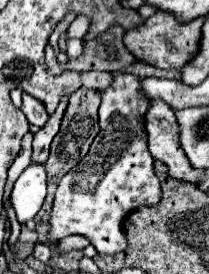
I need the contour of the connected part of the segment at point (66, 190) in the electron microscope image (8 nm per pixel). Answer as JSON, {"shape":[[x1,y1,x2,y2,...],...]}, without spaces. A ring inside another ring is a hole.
{"shape":[[116,75,112,85,102,91,100,105,100,133,96,135,88,155,68,171,58,183,58,191,54,197,54,209,50,215,50,239,62,239,66,235,84,235,96,247,100,255,116,255,126,249,124,235,124,217,140,205,156,205,162,199,160,181,154,173,154,157,146,147,146,131,144,131,144,113,148,111,148,99,140,91,140,83,136,75]]}

